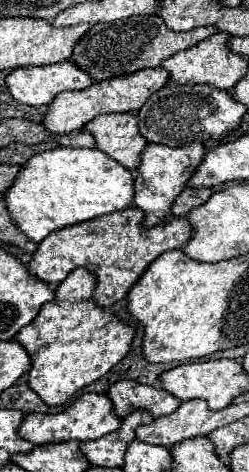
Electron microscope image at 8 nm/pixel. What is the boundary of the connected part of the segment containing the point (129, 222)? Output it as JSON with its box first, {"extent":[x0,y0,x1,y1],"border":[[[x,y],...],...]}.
{"extent":[28,207,192,307],"border":[[[128,207],[78,225],[58,229],[38,243],[38,249],[28,263],[28,271],[32,277],[44,283],[58,285],[76,267],[96,267],[92,269],[96,275],[96,289],[92,299],[98,307],[110,307],[126,297],[132,283],[136,283],[136,279],[158,255],[170,249],[182,249],[192,233],[186,217],[166,217],[162,219],[162,223],[150,229],[144,229],[140,223],[142,211],[136,207]]]}

